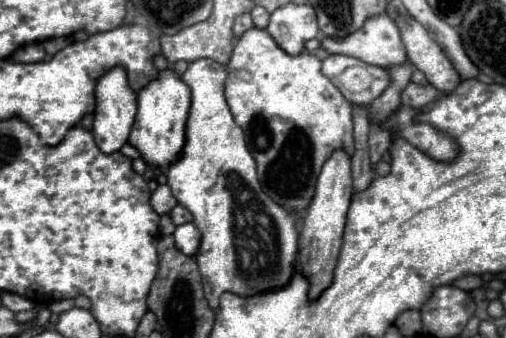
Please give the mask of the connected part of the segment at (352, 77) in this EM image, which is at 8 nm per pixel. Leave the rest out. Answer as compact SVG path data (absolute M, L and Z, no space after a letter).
M329 55L323 61L323 75L343 93L353 105L369 105L391 83L389 71L375 65L365 65L349 55Z

